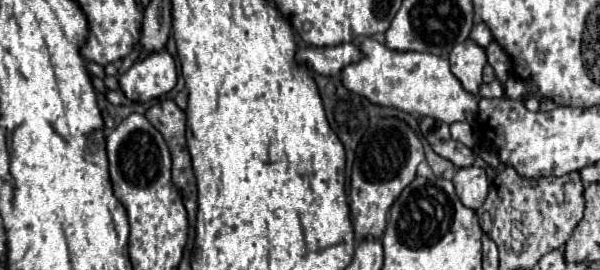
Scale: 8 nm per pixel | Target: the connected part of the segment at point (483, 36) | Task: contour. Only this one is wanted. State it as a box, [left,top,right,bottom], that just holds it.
[469,23,493,49]

